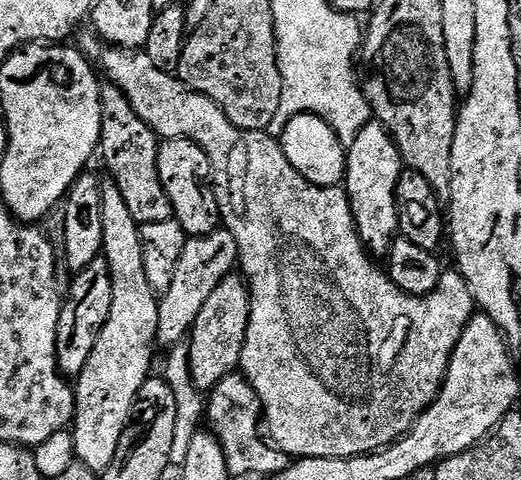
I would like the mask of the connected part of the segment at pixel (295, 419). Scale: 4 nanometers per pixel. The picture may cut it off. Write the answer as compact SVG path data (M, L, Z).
M89 31L89 33L81 32L79 34L80 42L78 42L78 48L85 57L89 59L97 59L100 57L99 68L102 70L104 68L105 78L110 79L111 84L116 85L119 89L123 91L128 99L130 99L131 106L134 107L134 111L138 111L138 115L143 121L151 127L157 133L157 136L162 139L171 139L173 137L184 137L187 141L197 141L205 151L208 153L208 158L212 160L212 172L214 174L214 188L216 191L216 198L218 199L218 207L220 208L220 220L222 222L223 228L226 228L234 235L234 239L238 243L238 255L240 256L238 265L242 270L242 276L245 281L248 282L248 290L252 296L252 303L250 309L250 327L246 333L246 343L242 349L242 359L240 360L239 372L246 378L254 387L254 391L260 399L260 407L262 410L262 421L266 426L267 434L271 437L271 440L275 443L276 447L281 453L287 453L289 458L299 459L302 457L364 457L367 453L376 453L379 449L384 449L388 445L393 445L395 441L401 441L402 438L407 437L411 433L412 428L415 427L416 421L419 420L420 416L428 410L430 406L435 403L437 397L440 396L440 388L444 385L444 380L448 375L448 365L451 362L454 351L458 347L458 341L462 339L462 333L466 331L466 327L472 322L474 314L477 312L478 306L476 300L472 298L472 292L470 287L466 283L466 279L459 271L448 271L441 272L440 282L438 287L432 293L427 293L424 297L415 297L410 295L406 291L402 291L395 283L392 282L392 278L388 276L387 272L383 268L380 269L375 265L374 257L368 252L364 240L360 238L359 231L356 230L356 220L352 214L352 207L350 199L348 198L347 192L343 188L331 185L330 187L318 187L314 183L310 183L302 175L298 175L298 171L294 171L294 167L290 167L290 159L286 159L284 154L284 149L281 147L279 140L274 136L269 135L264 131L257 131L254 129L240 129L233 121L224 114L222 107L218 107L218 103L214 103L214 99L210 99L206 95L202 95L198 91L194 91L189 85L184 84L180 80L179 76L162 71L158 67L154 67L153 60L150 59L150 55L143 51L133 52L131 49L122 49L119 47L106 47L105 42L102 40L99 33L95 31Z

